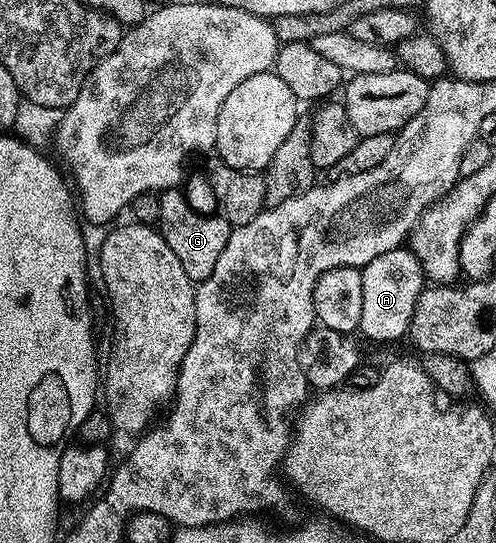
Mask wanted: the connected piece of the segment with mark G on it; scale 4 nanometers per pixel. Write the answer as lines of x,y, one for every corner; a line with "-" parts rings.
180,189
159,192
162,213
158,230
163,235
166,245
174,249
174,257
178,257
182,269
186,269
186,277
190,277
193,284
198,285
203,279
210,277
210,273
214,273
214,265
218,257
222,257
222,249
226,249
226,241
230,241
233,226
220,213
199,215
188,204
188,199
182,192
183,190

